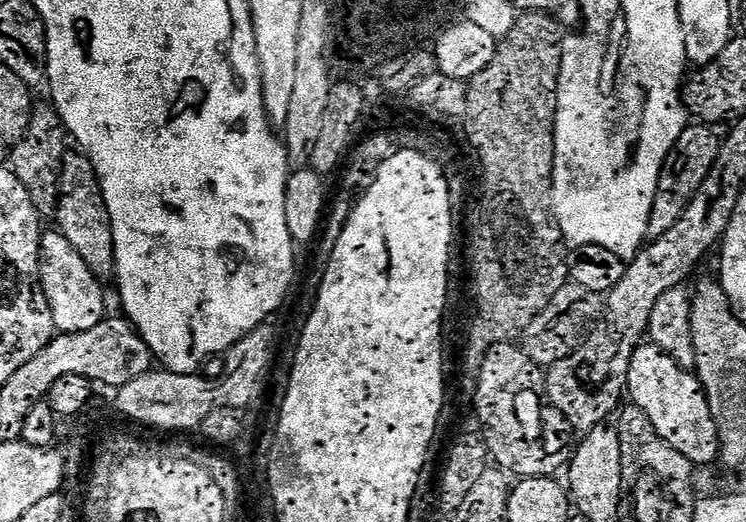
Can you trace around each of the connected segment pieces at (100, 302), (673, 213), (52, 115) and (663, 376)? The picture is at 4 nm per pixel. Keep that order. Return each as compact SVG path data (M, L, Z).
M53 230L45 231L40 237L40 285L46 294L46 302L50 306L52 321L57 333L62 332L81 332L91 330L98 326L100 320L105 319L104 312L104 292L100 289L101 281L90 270L90 266L82 260L82 254L70 246L70 242L64 237L63 232Z
M693 123L684 129L684 133L672 147L672 152L668 155L668 160L660 175L656 201L652 207L652 219L657 233L670 230L670 226L674 226L674 222L678 222L681 214L688 209L688 203L694 198L698 186L702 186L702 182L706 182L706 174L710 174L722 143L721 137L719 135L716 137L712 132L715 131L703 123Z
M48 102L37 103L32 109L32 117L24 137L15 141L13 147L16 149L12 152L11 171L15 172L22 186L26 186L36 211L44 218L51 217L60 202L60 171L66 155L64 140L66 141L64 121L56 113L55 107Z
M653 342L639 345L630 358L627 395L644 411L647 427L693 466L712 466L721 455L720 430L712 413L708 394L695 371L683 369L674 357Z

